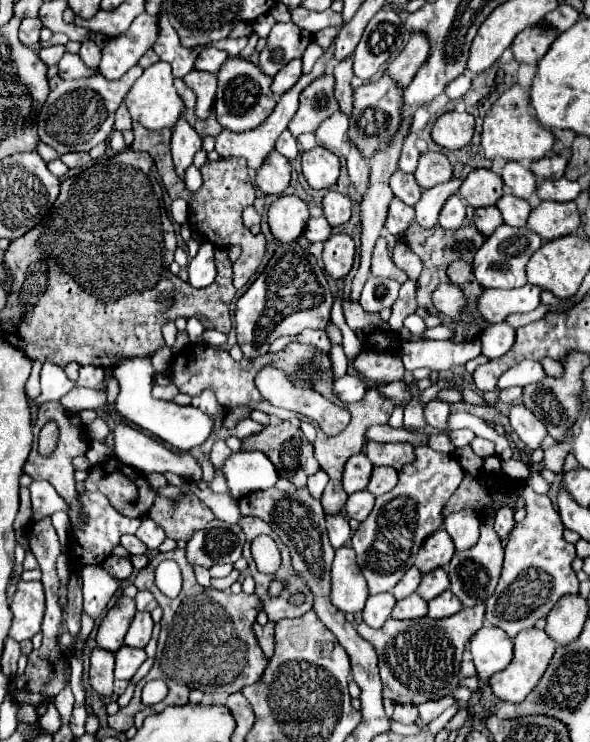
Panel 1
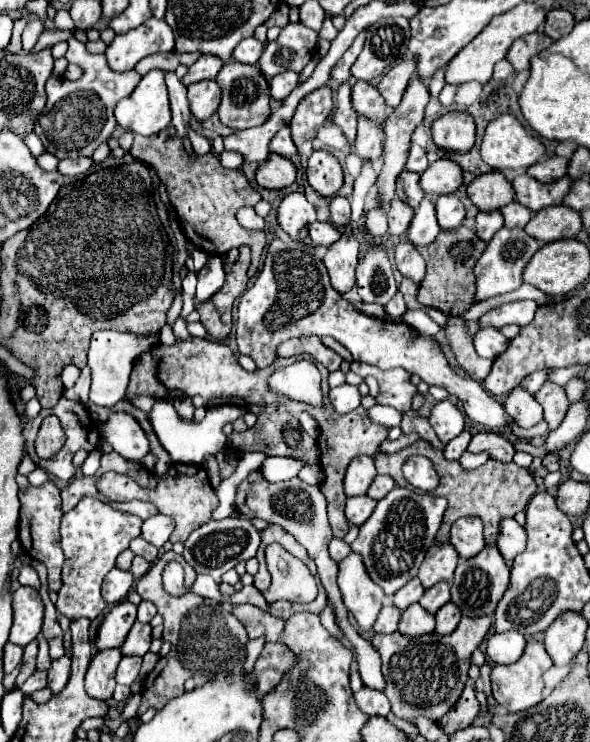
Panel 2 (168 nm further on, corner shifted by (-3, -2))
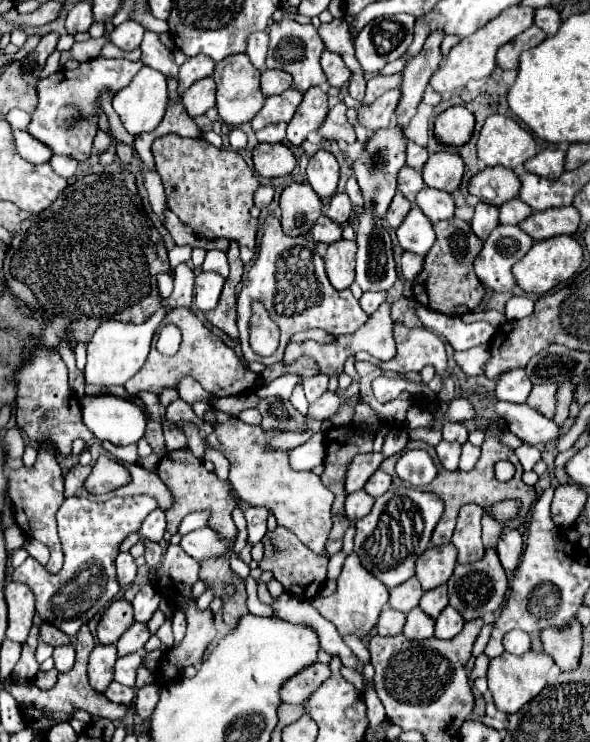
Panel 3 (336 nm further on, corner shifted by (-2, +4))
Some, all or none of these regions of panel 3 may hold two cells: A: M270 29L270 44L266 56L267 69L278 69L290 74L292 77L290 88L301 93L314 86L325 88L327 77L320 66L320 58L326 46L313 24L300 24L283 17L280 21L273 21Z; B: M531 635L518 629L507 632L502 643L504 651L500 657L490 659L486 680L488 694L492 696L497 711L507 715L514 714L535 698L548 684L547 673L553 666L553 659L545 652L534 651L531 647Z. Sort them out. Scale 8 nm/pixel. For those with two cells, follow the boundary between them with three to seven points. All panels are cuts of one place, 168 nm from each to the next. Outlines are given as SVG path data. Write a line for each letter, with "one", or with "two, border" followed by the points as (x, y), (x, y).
A: one
B: two, border (531, 649), (522, 654), (504, 651)

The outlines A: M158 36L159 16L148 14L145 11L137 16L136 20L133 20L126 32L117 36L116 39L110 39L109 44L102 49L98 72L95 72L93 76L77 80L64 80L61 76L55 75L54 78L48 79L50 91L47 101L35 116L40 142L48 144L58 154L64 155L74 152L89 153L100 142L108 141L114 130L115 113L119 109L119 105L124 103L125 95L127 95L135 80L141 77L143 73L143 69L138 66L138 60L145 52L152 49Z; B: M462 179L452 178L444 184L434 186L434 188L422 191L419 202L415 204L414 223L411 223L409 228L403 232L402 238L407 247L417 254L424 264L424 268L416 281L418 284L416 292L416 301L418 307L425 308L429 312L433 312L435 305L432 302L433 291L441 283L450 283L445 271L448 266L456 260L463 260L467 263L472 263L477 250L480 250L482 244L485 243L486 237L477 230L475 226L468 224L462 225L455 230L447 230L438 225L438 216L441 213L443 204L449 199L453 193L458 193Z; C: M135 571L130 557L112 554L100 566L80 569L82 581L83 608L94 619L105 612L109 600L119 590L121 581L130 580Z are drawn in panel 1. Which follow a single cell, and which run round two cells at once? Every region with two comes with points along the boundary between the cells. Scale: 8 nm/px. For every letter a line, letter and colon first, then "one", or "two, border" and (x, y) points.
A: two, border (137, 65), (133, 65), (121, 77), (114, 79), (108, 79), (98, 71)
B: two, border (414, 223), (426, 230), (435, 224), (437, 225)
C: two, border (100, 564), (110, 573), (120, 581)

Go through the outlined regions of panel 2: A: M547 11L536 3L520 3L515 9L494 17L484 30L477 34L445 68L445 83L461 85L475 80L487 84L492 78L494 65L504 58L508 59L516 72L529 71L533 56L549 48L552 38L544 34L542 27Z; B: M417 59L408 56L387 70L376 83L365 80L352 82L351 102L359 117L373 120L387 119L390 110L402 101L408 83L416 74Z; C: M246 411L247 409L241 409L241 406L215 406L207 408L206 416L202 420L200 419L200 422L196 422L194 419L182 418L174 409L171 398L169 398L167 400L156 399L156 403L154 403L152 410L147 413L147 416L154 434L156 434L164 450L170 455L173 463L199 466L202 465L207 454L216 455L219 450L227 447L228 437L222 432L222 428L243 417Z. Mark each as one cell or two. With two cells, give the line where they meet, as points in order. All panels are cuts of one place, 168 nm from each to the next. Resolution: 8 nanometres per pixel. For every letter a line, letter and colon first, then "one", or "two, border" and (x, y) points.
A: two, border (541, 30), (532, 31), (518, 37), (507, 49), (506, 57)
B: two, border (376, 83), (376, 89), (384, 98), (389, 110)
C: one

